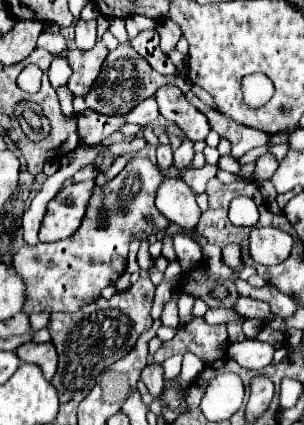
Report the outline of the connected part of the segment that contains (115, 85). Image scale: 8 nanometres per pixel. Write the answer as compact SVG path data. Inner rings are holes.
M120 43L112 53L108 53L100 75L96 77L92 89L84 95L84 101L90 109L102 113L102 115L126 115L130 113L138 103L142 103L144 99L156 95L156 91L164 85L176 85L184 95L190 91L192 83L188 81L186 73L178 73L178 75L160 75L158 71L154 71L148 61L144 57L140 57L132 45L128 43Z

